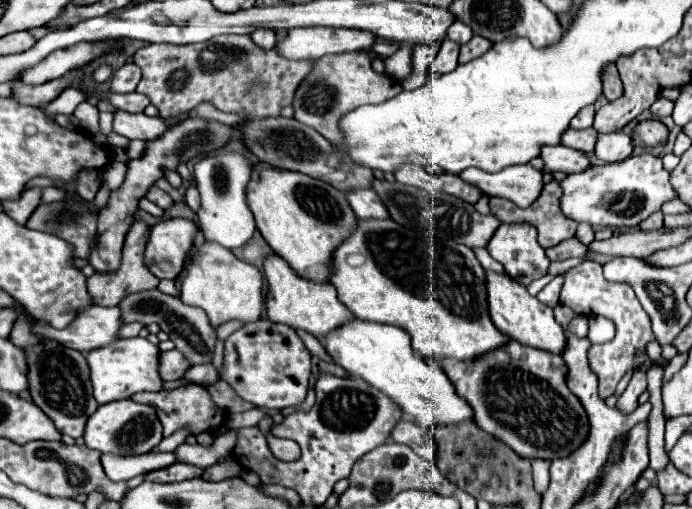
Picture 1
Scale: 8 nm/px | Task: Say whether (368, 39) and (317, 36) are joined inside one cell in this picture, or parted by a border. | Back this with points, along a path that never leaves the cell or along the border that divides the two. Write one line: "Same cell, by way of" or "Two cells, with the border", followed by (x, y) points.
Same cell, by way of (342, 42)

